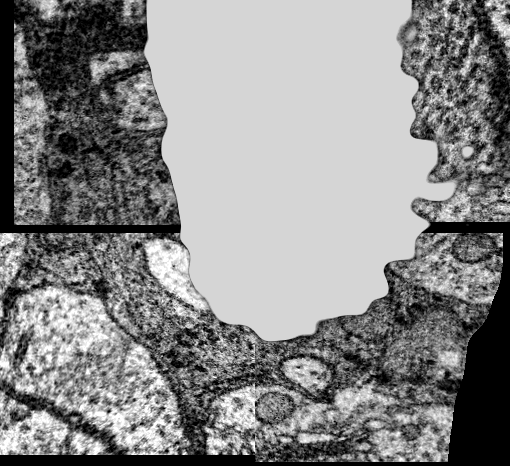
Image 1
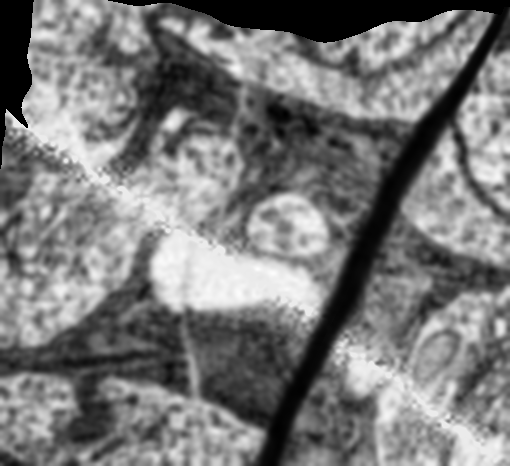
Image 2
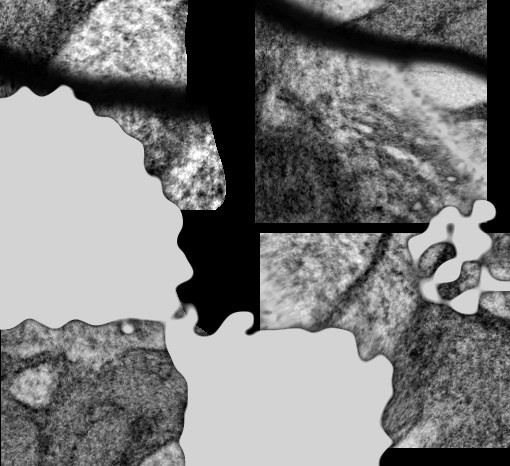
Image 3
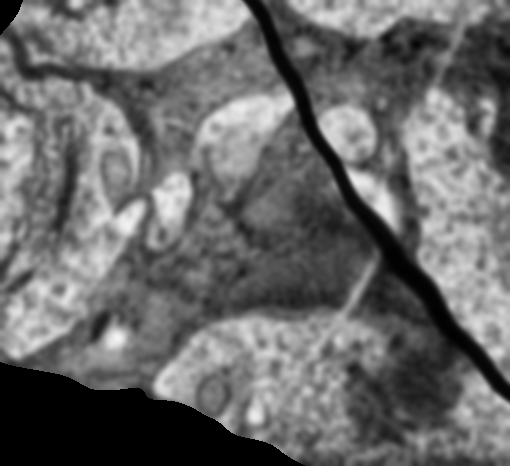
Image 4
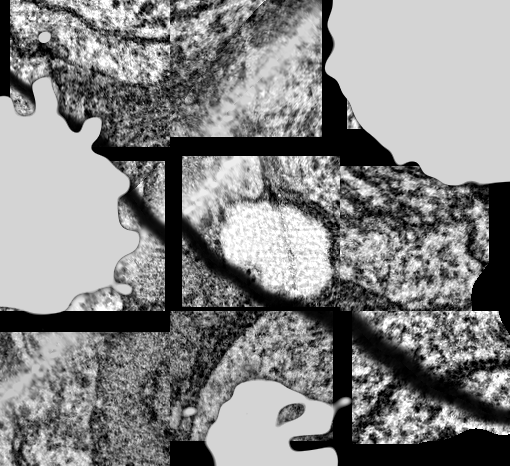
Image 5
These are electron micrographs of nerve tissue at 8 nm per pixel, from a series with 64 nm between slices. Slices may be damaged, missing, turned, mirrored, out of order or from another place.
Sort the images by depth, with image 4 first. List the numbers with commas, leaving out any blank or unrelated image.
4, 2, 1, 3, 5

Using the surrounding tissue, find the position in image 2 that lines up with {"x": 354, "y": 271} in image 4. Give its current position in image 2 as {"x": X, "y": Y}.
{"x": 205, "y": 365}

